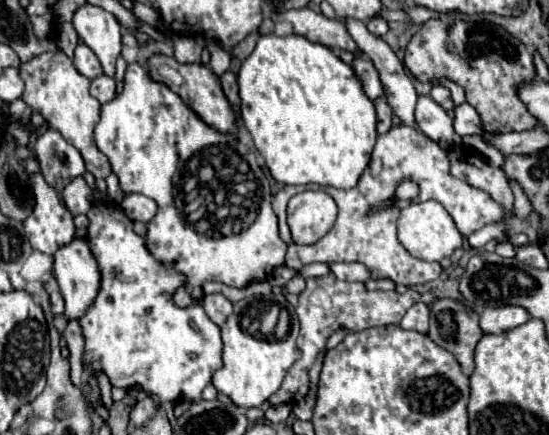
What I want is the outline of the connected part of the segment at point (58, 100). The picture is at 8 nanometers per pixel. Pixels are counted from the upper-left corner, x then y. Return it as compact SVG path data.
M47 51L43 55L33 57L19 67L21 79L25 81L23 101L31 109L39 109L47 121L47 125L63 135L67 143L71 143L83 157L87 171L95 175L95 179L105 179L111 173L111 165L107 157L97 149L93 139L93 129L99 121L101 103L89 95L89 79L83 77L71 63L71 59L63 51Z

